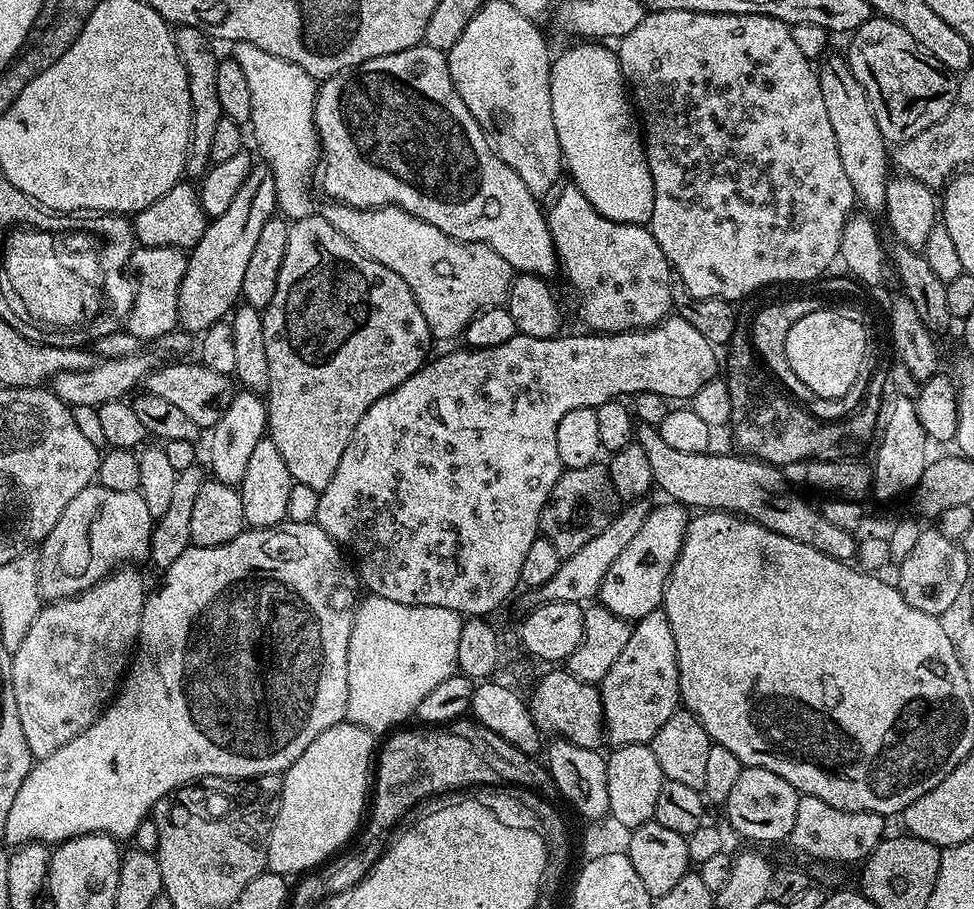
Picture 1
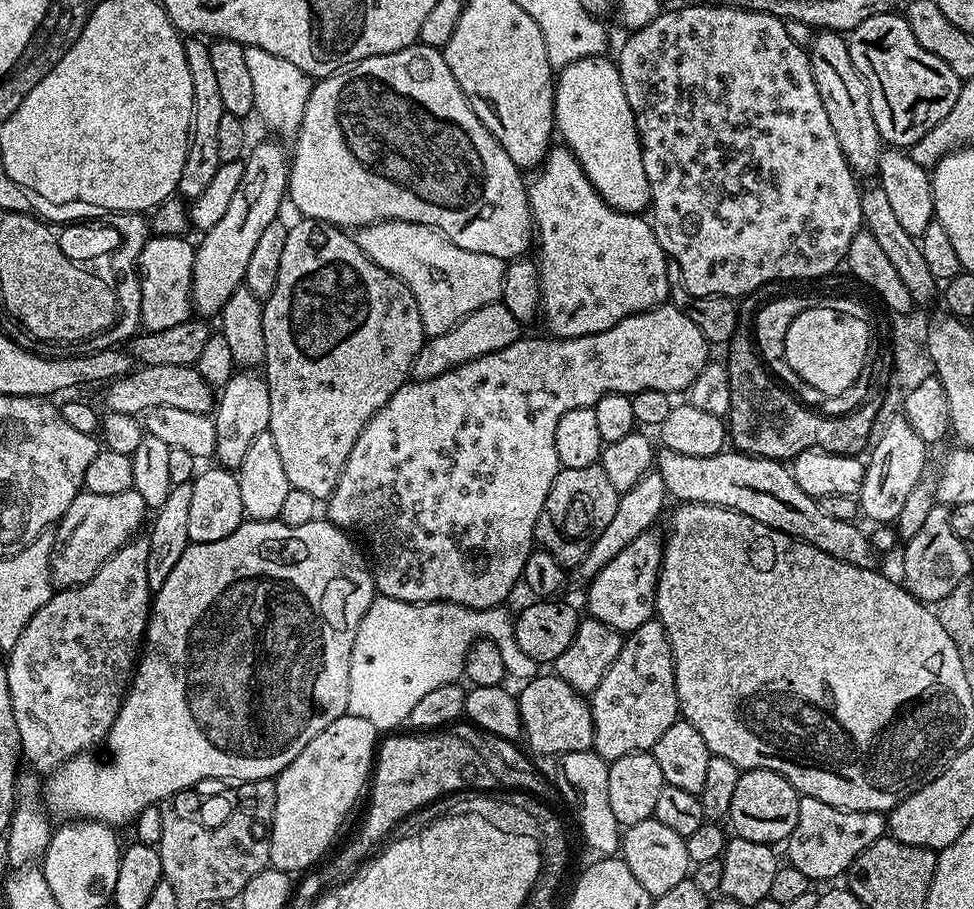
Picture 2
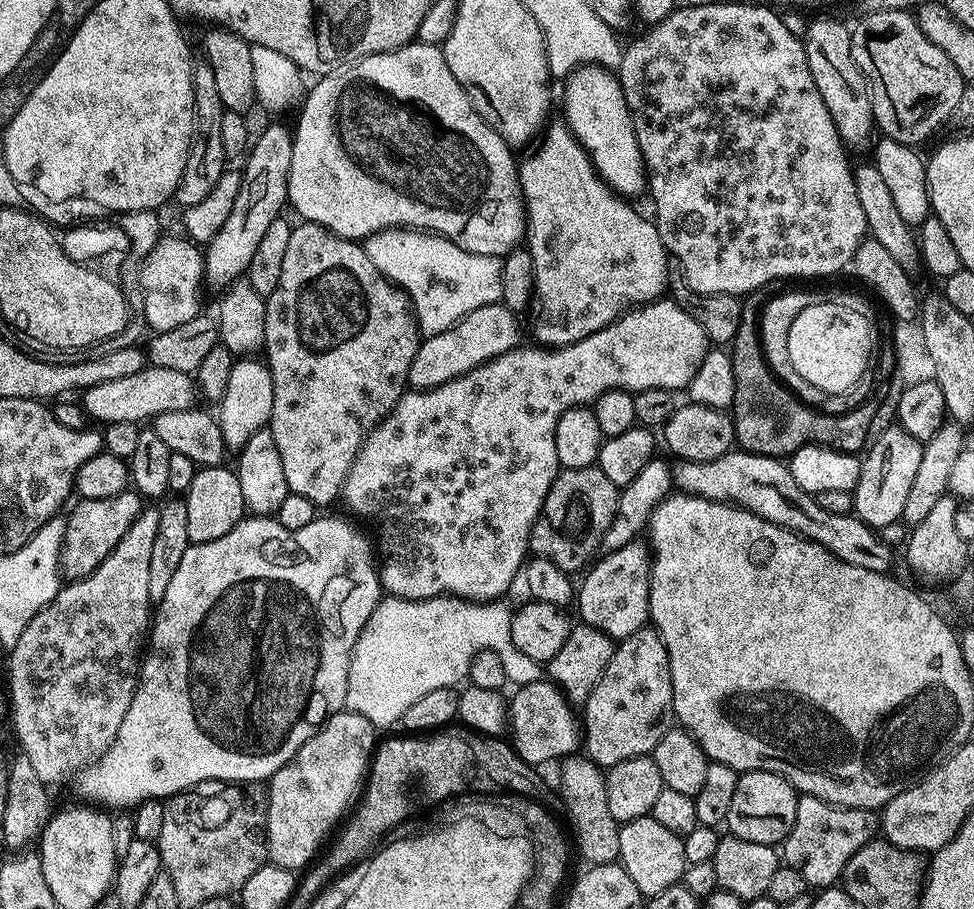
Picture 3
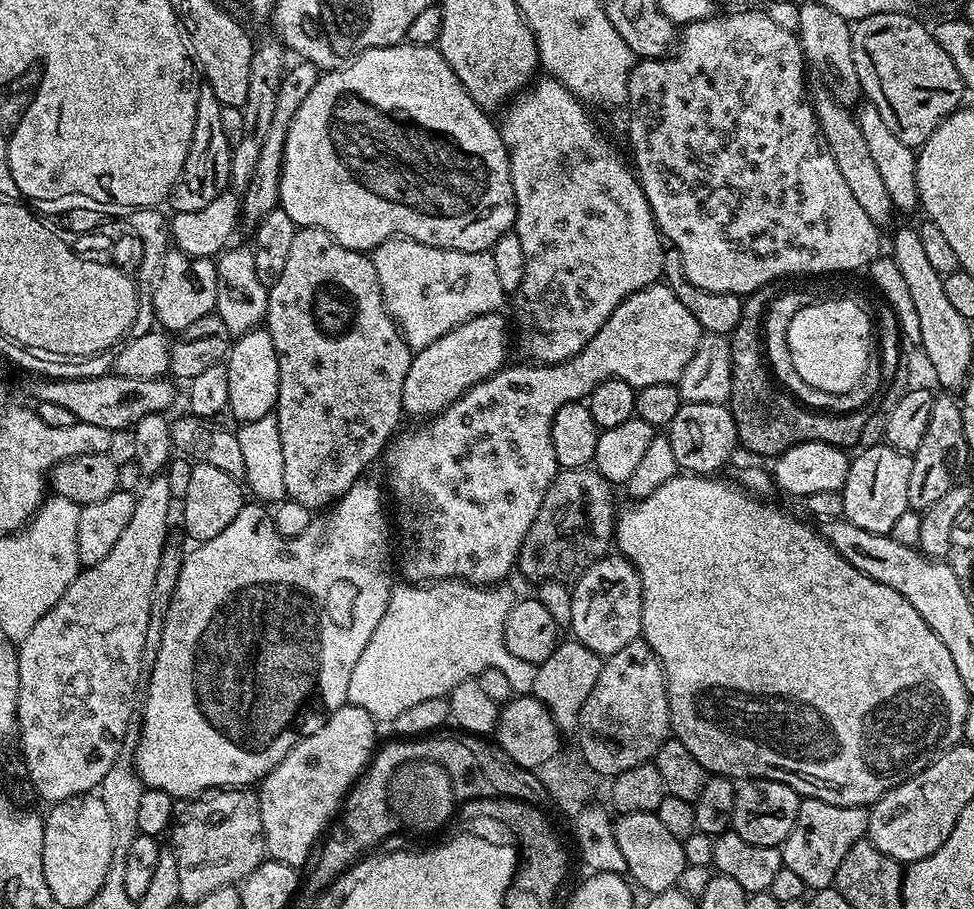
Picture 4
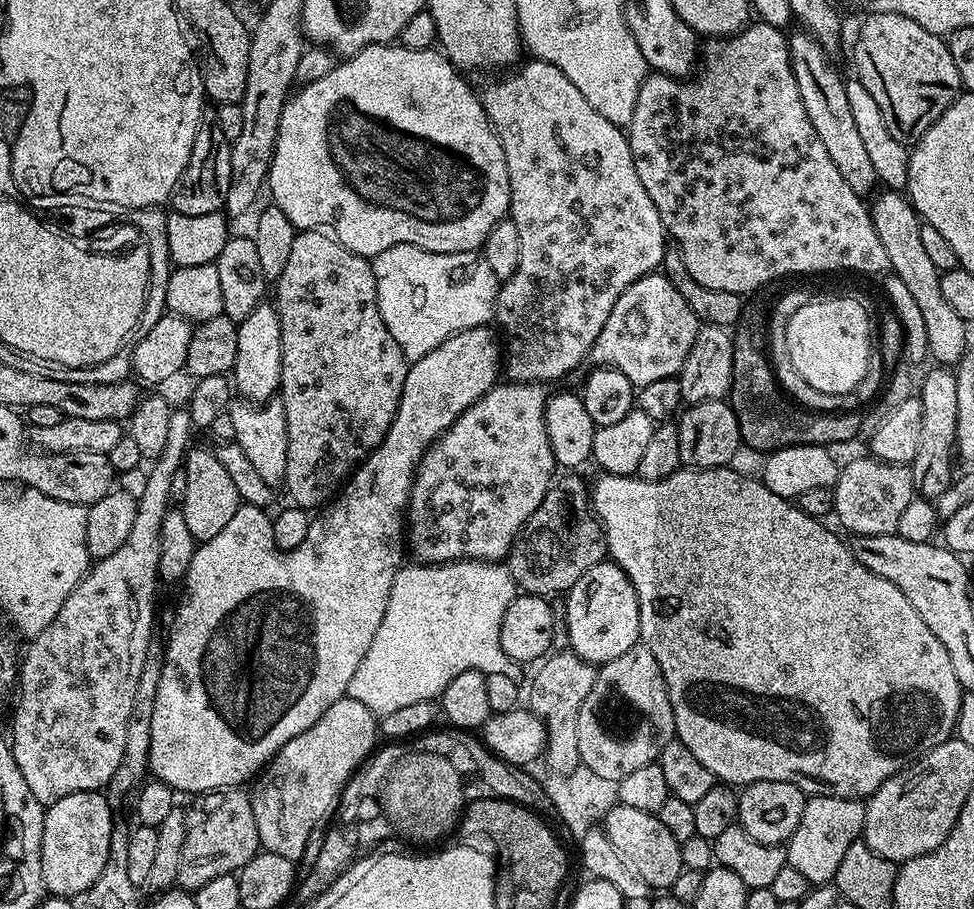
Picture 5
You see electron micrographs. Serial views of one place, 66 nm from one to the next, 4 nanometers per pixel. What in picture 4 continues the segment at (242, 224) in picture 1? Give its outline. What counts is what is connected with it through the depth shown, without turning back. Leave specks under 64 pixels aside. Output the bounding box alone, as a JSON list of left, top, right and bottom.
[240,60,321,222]

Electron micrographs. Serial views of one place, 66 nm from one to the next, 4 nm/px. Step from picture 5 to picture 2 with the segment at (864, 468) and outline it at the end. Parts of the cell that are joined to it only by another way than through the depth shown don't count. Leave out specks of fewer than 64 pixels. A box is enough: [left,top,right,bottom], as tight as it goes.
[858,414,929,525]

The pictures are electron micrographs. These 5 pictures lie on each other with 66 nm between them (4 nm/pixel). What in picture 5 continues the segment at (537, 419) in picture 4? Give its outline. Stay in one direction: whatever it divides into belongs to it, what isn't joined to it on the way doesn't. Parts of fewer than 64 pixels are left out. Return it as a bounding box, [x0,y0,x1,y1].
[406,274,702,564]

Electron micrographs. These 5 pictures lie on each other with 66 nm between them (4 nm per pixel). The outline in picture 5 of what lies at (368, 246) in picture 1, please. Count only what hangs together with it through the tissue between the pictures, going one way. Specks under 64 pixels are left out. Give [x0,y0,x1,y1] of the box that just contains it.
[371,244,498,362]

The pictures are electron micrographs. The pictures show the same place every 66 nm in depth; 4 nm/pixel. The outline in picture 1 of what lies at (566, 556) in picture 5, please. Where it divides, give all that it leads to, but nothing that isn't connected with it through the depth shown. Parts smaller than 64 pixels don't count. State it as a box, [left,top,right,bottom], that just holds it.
[539,462,618,557]

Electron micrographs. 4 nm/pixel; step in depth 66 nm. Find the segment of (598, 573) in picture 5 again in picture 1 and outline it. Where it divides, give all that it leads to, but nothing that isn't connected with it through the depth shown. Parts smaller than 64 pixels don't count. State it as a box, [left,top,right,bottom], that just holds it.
[598,502,689,622]

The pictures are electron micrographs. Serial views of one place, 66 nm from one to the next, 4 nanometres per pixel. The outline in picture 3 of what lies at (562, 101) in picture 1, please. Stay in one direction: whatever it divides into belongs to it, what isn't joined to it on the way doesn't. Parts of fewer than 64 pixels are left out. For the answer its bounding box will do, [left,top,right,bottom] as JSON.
[564,70,646,198]

